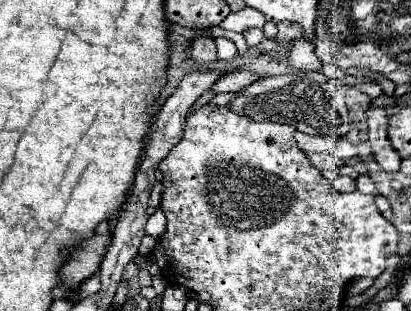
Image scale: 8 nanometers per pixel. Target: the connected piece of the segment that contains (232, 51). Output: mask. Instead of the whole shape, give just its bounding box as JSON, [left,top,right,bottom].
[216,37,236,61]

